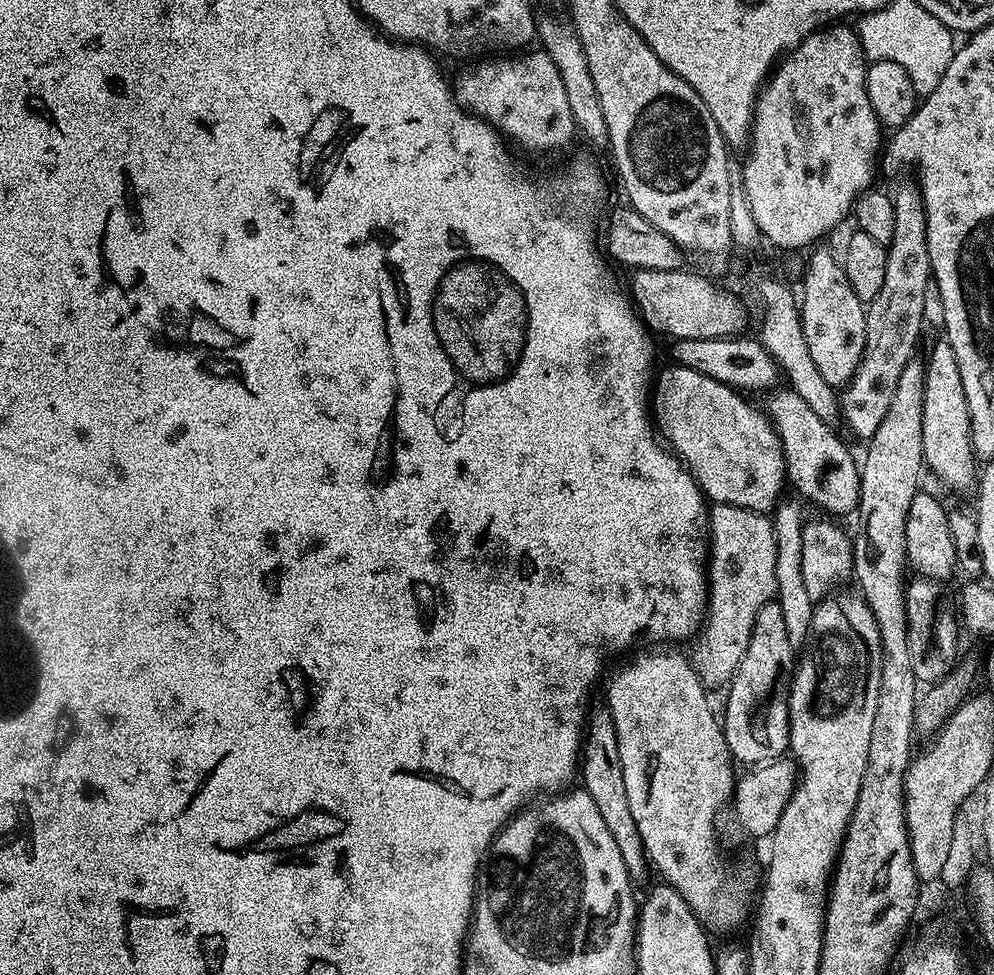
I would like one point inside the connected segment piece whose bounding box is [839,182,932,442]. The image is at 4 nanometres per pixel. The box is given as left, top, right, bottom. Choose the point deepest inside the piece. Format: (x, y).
(894, 316)

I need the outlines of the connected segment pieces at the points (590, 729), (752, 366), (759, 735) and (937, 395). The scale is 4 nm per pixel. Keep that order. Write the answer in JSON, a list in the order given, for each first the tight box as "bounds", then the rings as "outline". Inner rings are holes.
[{"bounds":[578,706,650,882],"outline":[[[600,706],[594,712],[587,717],[586,731],[582,737],[582,759],[578,764],[579,775],[584,775],[582,788],[590,794],[590,798],[594,798],[598,814],[602,814],[610,834],[614,834],[614,842],[618,842],[618,850],[622,853],[622,862],[626,862],[628,875],[633,881],[640,882],[650,872],[650,865],[648,856],[644,853],[644,843],[638,834],[638,826],[634,826],[634,818],[630,815],[630,801],[626,798],[626,782],[622,782],[622,762],[618,758],[618,738],[614,722],[607,707]]]},{"bounds":[671,334,782,394],"outline":[[[748,334],[723,336],[722,338],[690,338],[677,340],[671,345],[672,356],[677,365],[690,370],[698,370],[698,374],[706,374],[706,378],[714,378],[723,384],[744,394],[752,392],[767,393],[781,383],[782,373],[774,357],[758,338],[752,340]]]},{"bounds":[722,602,794,766],"outline":[[[771,602],[762,606],[757,617],[754,618],[753,632],[750,634],[749,645],[745,654],[733,674],[731,683],[726,688],[728,701],[722,712],[722,727],[726,746],[730,754],[744,766],[762,765],[773,758],[780,758],[789,751],[788,747],[788,686],[790,683],[790,669],[794,664],[794,645],[790,636],[786,634],[786,621],[782,618],[779,603]]]},{"bounds":[922,338,978,492],"outline":[[[940,338],[926,355],[924,381],[922,450],[927,471],[932,471],[946,487],[964,492],[977,483],[978,461],[972,449],[970,410],[966,406],[966,390],[962,390],[962,374],[958,374],[958,358],[954,358],[947,339]]]}]

